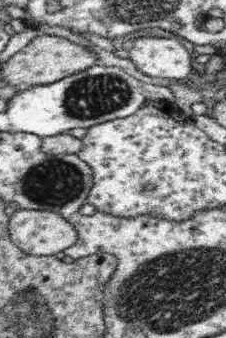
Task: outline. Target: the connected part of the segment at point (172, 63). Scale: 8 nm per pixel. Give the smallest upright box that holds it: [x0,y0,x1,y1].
[125,37,190,82]

